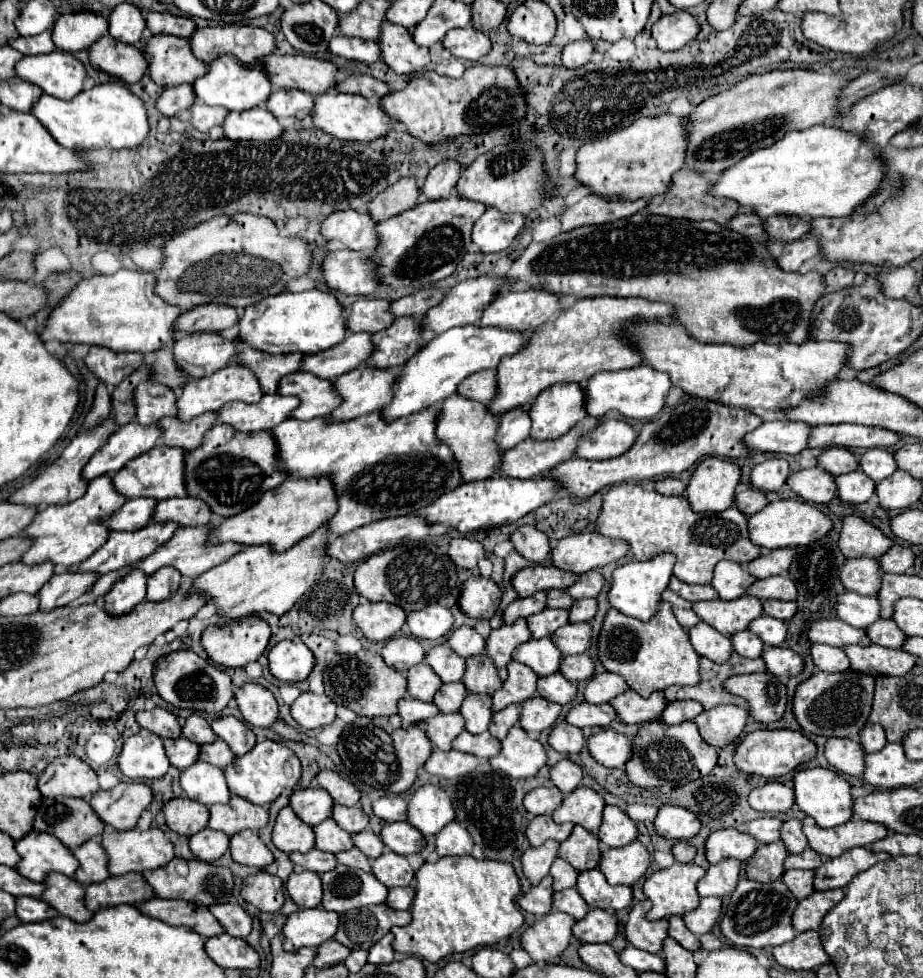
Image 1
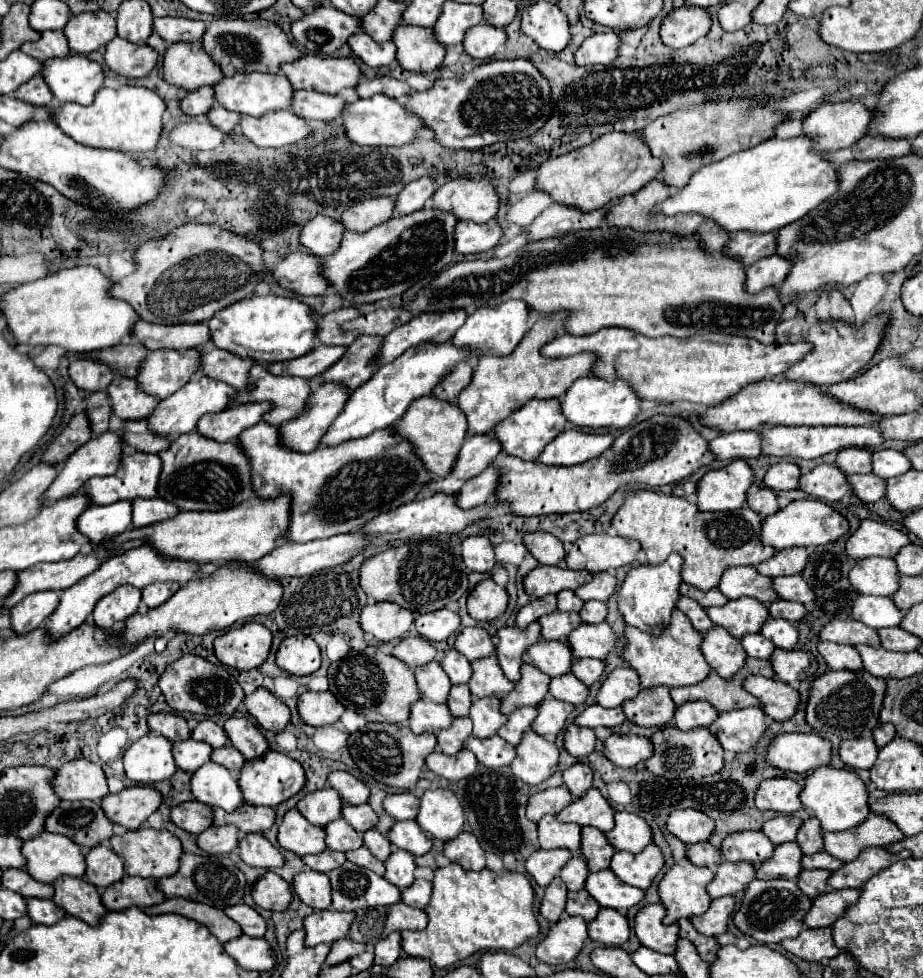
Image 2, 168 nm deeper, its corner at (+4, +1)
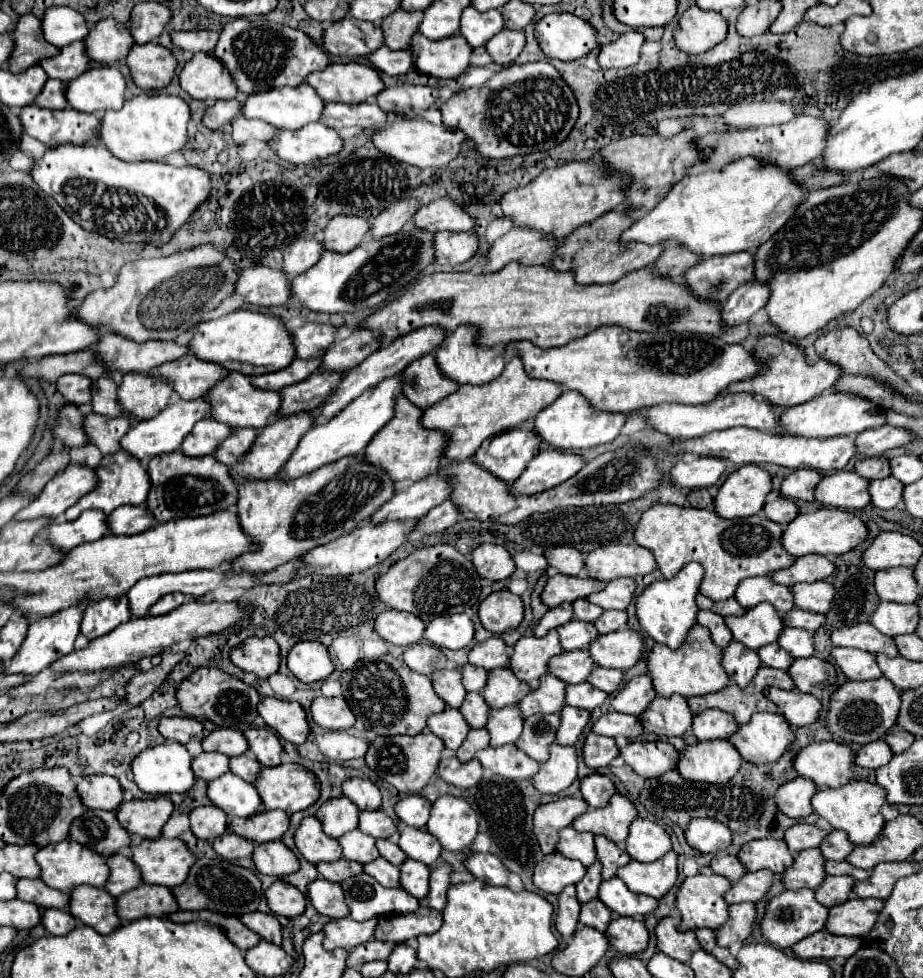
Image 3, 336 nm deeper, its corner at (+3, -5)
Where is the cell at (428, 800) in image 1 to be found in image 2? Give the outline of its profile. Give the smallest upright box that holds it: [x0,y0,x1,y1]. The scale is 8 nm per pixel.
[416,790,464,842]

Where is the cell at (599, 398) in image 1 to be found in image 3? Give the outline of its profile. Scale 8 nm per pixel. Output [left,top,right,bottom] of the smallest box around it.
[533,390,627,450]

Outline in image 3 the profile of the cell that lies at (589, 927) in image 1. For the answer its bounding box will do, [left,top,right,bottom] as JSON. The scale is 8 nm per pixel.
[605,918,649,954]

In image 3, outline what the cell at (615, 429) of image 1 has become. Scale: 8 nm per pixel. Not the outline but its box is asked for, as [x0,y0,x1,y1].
[513,448,585,496]

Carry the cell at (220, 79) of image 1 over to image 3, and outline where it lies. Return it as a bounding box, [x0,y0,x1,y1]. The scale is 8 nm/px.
[241,84,323,130]

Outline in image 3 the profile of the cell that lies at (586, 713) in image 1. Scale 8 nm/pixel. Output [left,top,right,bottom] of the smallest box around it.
[591,712,643,740]

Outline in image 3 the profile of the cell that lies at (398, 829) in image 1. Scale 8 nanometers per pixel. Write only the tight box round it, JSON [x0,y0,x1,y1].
[399,828,441,866]

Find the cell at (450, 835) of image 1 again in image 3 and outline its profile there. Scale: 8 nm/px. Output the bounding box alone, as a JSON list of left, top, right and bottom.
[463,850,509,886]

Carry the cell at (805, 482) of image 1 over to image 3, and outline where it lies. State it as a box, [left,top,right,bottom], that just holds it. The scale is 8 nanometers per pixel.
[815,470,871,510]

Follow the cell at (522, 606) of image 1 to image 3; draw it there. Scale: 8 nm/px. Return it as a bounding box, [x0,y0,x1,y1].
[533,602,573,638]

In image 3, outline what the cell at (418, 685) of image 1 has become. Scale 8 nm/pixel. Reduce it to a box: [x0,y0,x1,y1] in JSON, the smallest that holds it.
[431,670,465,708]

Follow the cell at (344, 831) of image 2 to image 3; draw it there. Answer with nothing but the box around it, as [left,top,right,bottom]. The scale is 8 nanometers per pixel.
[339,830,379,862]

